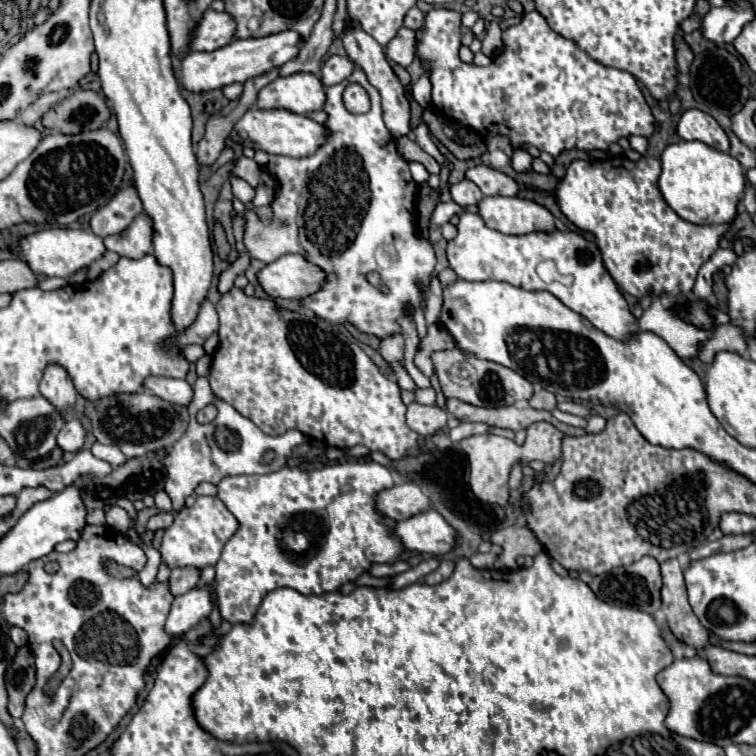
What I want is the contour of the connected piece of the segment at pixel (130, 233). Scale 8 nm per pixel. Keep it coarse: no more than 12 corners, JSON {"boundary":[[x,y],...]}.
{"boundary":[[141,212],[121,234],[105,236],[119,256],[141,258],[153,246],[153,220]]}

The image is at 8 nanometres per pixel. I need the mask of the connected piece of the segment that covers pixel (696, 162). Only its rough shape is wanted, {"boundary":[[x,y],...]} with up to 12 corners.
{"boundary":[[703,142],[661,154],[659,188],[693,224],[727,224],[741,164]]}

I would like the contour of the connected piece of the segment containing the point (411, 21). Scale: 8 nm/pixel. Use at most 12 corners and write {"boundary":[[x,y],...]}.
{"boundary":[[417,6],[405,16],[405,26],[419,30],[425,22],[425,14]]}

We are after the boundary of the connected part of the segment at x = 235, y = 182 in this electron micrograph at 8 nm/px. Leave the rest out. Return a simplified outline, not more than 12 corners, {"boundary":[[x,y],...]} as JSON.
{"boundary":[[231,178],[233,196],[243,204],[251,202],[253,190],[243,178]]}

